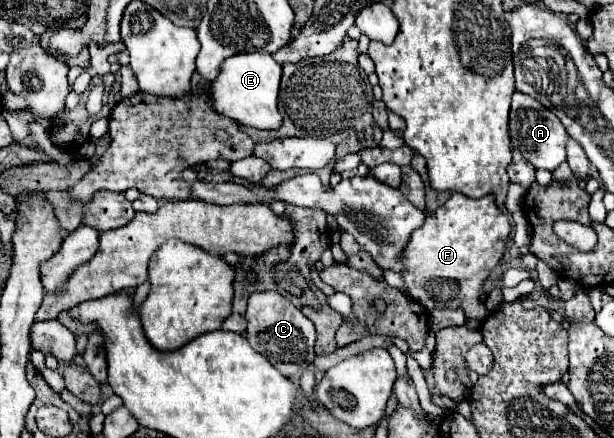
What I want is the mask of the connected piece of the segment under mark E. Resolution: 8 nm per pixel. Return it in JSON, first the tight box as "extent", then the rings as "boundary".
{"extent":[212,52,282,130],"boundary":[[[266,52],[236,54],[222,64],[222,72],[212,82],[214,108],[220,114],[234,118],[236,122],[260,130],[278,130],[282,116],[278,112],[278,88],[280,88],[282,66]]]}

